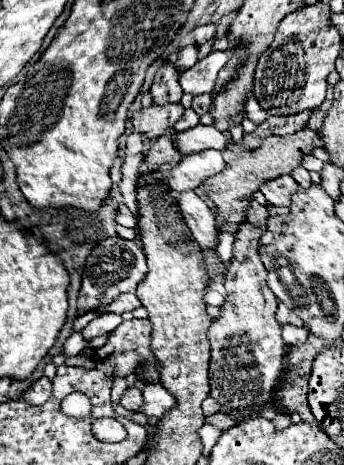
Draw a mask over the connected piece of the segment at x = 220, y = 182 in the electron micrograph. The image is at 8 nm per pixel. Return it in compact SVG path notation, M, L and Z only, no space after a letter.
M307 125L303 129L299 129L297 133L291 135L269 135L263 139L261 147L253 149L253 151L242 151L241 147L235 143L229 143L229 147L222 151L225 159L225 169L209 179L203 181L203 191L205 195L217 205L219 215L217 215L217 223L219 227L237 227L239 223L245 221L245 209L249 205L249 199L253 195L253 191L257 191L265 181L279 177L283 173L291 173L299 161L301 155L311 153L311 149L321 147L323 145L323 137L321 131L317 129L309 129Z

